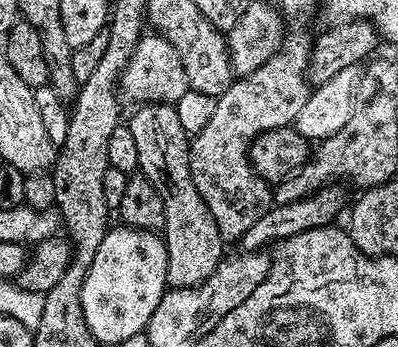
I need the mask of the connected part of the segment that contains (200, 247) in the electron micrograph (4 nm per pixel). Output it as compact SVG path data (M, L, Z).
M144 103L134 108L129 126L133 133L133 142L137 144L137 161L139 171L157 189L163 206L162 238L167 244L167 281L171 287L198 287L215 271L220 259L224 258L225 241L219 236L217 225L213 221L213 213L201 201L201 193L197 193L197 185L193 185L193 177L189 173L189 134L181 125L176 108L172 104Z

